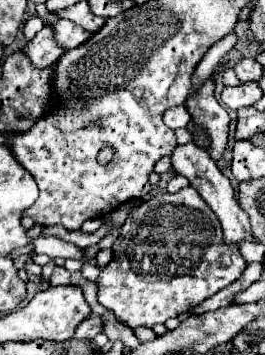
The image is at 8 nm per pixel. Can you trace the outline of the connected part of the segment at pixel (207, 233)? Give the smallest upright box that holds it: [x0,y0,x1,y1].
[98,185,246,327]

